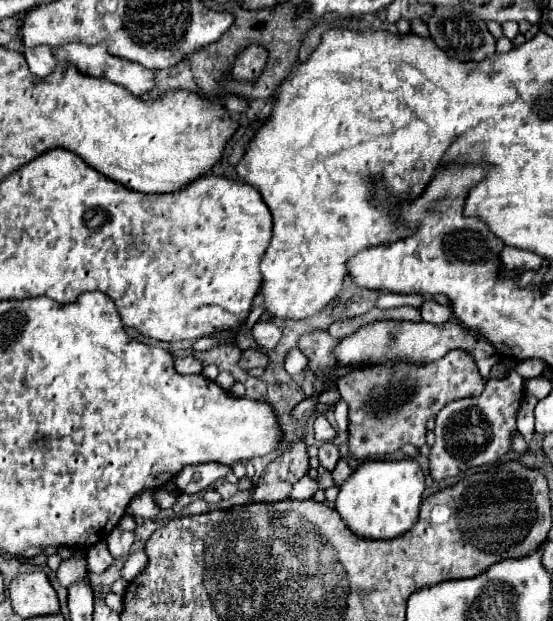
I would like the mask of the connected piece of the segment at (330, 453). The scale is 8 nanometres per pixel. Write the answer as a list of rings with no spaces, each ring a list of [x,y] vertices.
[[[324,442],[320,446],[318,460],[320,460],[320,466],[324,466],[326,470],[332,470],[336,466],[336,462],[338,462],[338,448],[332,442]]]

